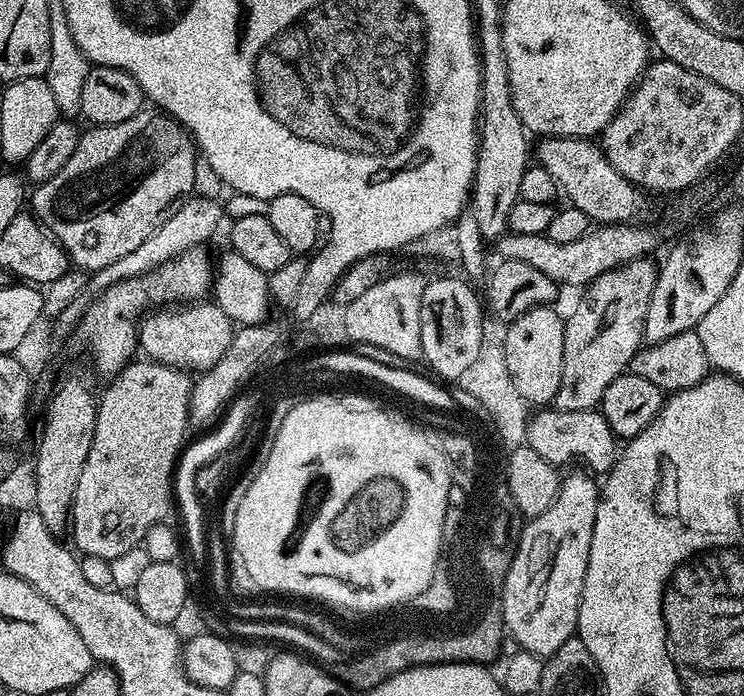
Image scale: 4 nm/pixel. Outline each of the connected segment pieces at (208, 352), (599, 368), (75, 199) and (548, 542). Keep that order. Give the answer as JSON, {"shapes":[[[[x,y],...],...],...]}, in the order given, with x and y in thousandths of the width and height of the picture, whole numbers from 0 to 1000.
{"shapes":[[[[247,434],[241,440],[215,440],[208,445],[200,447],[198,453],[192,455],[187,461],[185,466],[185,500],[191,507],[195,506],[198,516],[200,519],[208,520],[211,523],[226,523],[230,529],[246,529],[249,532],[257,532],[259,536],[269,537],[274,534],[276,530],[285,529],[290,522],[293,522],[294,516],[298,514],[301,509],[304,509],[305,499],[309,497],[309,491],[312,489],[312,483],[315,478],[315,461],[308,457],[305,451],[301,450],[293,438],[288,434]]],[[[862,371],[847,375],[837,384],[820,386],[784,415],[785,427],[774,437],[758,461],[758,519],[755,520],[755,555],[750,555],[746,585],[755,589],[800,588],[806,579],[815,555],[836,536],[845,533],[852,509],[866,494],[866,464],[868,440],[874,440],[876,418],[882,409],[883,381],[875,372]]],[[[190,158],[185,164],[180,164],[180,170],[169,170],[169,175],[120,182],[117,188],[109,194],[108,203],[105,204],[105,216],[99,216],[94,233],[89,233],[89,239],[83,239],[83,244],[78,244],[78,250],[73,250],[73,256],[67,256],[67,261],[56,261],[42,272],[42,309],[47,310],[48,315],[81,346],[82,353],[86,355],[86,361],[91,364],[93,375],[95,375],[103,386],[112,386],[113,391],[118,394],[137,388],[137,382],[148,382],[148,376],[159,376],[159,371],[164,371],[167,366],[177,364],[183,355],[191,353],[191,348],[196,348],[196,342],[202,342],[202,336],[207,336],[207,330],[212,330],[212,325],[218,325],[218,319],[223,319],[228,315],[239,302],[239,296],[245,296],[245,290],[259,280],[262,270],[258,269],[263,264],[266,214],[258,197],[254,195],[242,177],[231,171],[224,161],[219,158],[199,159],[200,158]]],[[[789,677],[769,678],[753,693],[745,721],[728,739],[714,743],[704,766],[692,777],[692,799],[680,825],[676,876],[681,912],[692,917],[700,932],[735,945],[766,915],[776,912],[777,876],[782,859],[782,836],[788,830],[788,813],[793,802],[793,779],[798,767],[798,744],[804,739],[808,697],[800,682]]]]}

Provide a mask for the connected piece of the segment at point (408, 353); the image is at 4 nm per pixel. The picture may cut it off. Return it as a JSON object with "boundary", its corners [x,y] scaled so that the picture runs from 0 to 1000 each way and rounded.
{"boundary":[[[526,397],[519,405],[508,405],[508,411],[497,411],[492,422],[481,422],[476,434],[464,441],[464,474],[466,487],[478,494],[501,494],[505,500],[517,500],[532,511],[539,511],[539,519],[566,516],[565,504],[565,424],[570,421],[571,398],[559,397],[542,408],[538,397]]]}

